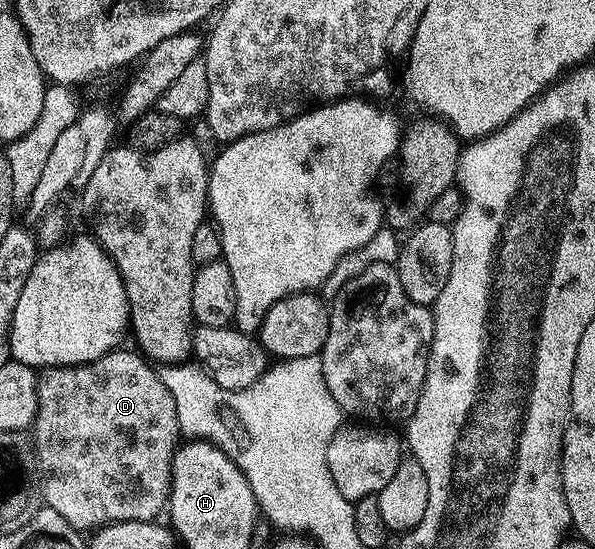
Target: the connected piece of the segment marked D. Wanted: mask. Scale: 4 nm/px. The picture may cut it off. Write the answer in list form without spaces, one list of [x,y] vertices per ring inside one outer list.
[[[126,349],[109,350],[104,356],[91,362],[84,362],[79,366],[47,366],[36,378],[38,407],[32,427],[32,445],[34,455],[38,457],[42,501],[56,512],[60,512],[60,516],[64,516],[64,520],[68,520],[68,524],[72,524],[79,532],[93,532],[103,526],[109,526],[112,522],[153,522],[159,517],[157,514],[161,510],[163,513],[168,506],[172,477],[170,469],[174,463],[174,452],[180,445],[176,403],[172,400],[172,392],[168,392],[168,388],[160,380],[158,370],[141,353]]]

